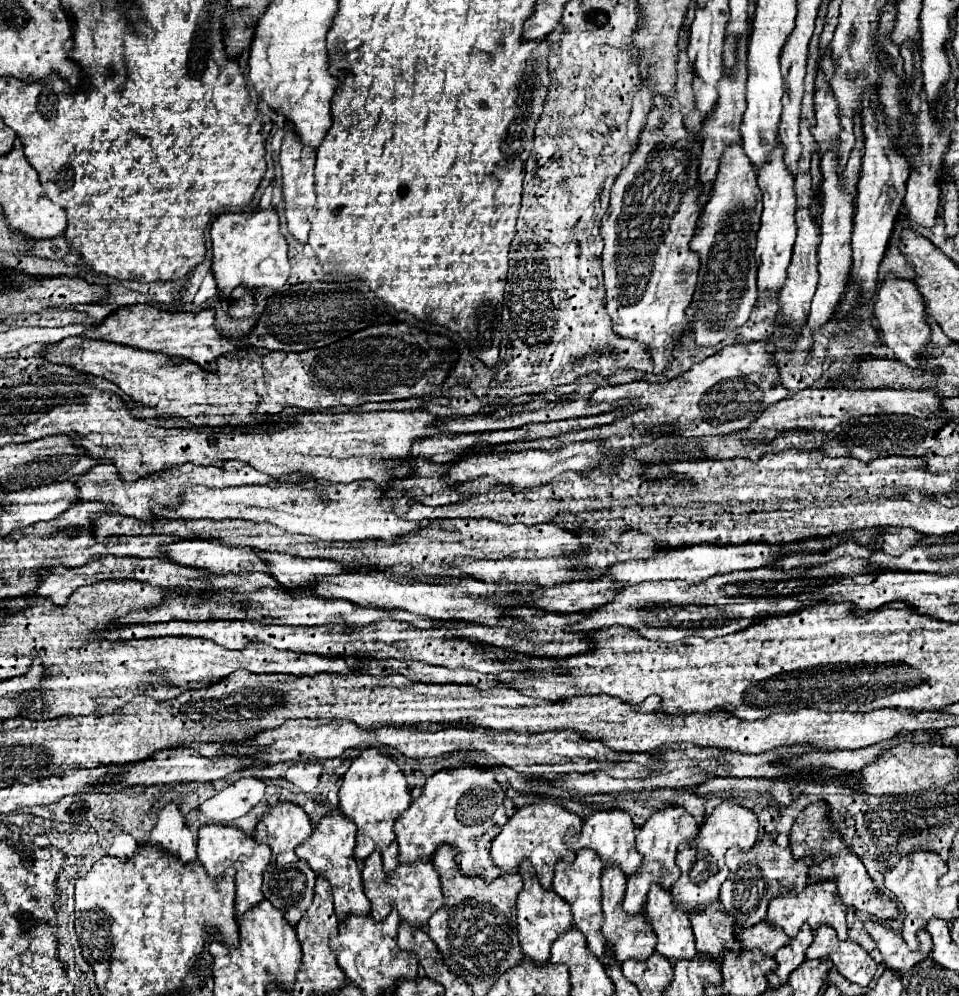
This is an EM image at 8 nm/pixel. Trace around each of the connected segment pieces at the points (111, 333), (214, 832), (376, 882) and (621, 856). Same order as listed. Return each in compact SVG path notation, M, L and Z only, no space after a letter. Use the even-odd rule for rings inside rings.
M132 304L118 308L110 316L106 316L102 324L96 324L92 330L86 330L84 336L142 348L148 352L160 352L166 356L178 356L182 360L194 360L194 364L206 370L214 370L216 358L232 352L234 344L238 344L222 338L222 334L214 330L214 310L202 310L198 314L170 314L150 304Z
M204 826L198 832L198 860L202 862L206 874L214 880L224 876L226 868L234 868L236 876L236 916L242 916L246 910L254 908L264 900L262 896L262 874L272 860L272 852L266 844L258 844L248 838L242 830L230 826Z
M372 852L366 860L364 860L364 868L362 868L362 882L364 882L364 892L372 902L372 918L382 922L388 914L390 914L390 906L396 906L400 918L404 922L408 922L410 926L418 926L424 928L424 924L428 922L428 918L442 908L444 898L440 892L440 882L438 882L438 874L434 870L434 866L430 862L420 862L416 866L398 866L394 870L394 874L386 876L382 870L382 858L380 852Z
M608 810L608 812L594 812L582 826L582 832L576 838L568 838L568 846L572 850L582 850L590 848L594 850L602 862L616 864L626 876L632 876L638 872L638 866L642 864L642 856L634 848L634 836L636 836L636 826L632 824L632 818L622 812L622 810Z

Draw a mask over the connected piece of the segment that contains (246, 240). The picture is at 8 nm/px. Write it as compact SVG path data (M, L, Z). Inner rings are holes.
M250 210L250 212L224 212L220 214L212 228L210 228L210 236L212 236L212 274L218 286L218 294L224 302L230 302L230 292L238 286L246 286L250 292L260 290L260 288L268 288L268 290L280 290L290 274L290 264L288 264L288 244L284 240L284 236L278 230L280 222L276 216L276 210Z

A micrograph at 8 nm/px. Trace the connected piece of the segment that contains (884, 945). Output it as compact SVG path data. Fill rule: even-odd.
M868 920L864 924L864 928L872 936L872 940L876 942L886 966L890 970L894 970L898 978L902 978L902 974L910 972L918 962L922 962L922 960L926 960L930 956L932 938L924 930L918 934L920 936L920 950L912 952L912 950L908 950L906 942L902 940L902 936L898 932L890 930L890 928L886 928L886 926L878 924L878 922L872 922L872 920Z

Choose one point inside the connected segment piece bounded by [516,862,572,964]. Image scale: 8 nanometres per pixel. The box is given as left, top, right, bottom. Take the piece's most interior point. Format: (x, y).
(541, 915)

